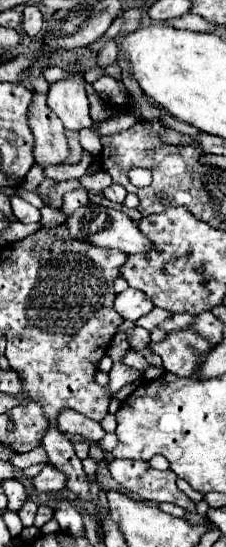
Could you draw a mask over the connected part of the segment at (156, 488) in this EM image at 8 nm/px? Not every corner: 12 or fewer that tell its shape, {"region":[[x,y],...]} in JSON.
{"region":[[109,460],[111,476],[137,498],[195,512],[171,470]]}

